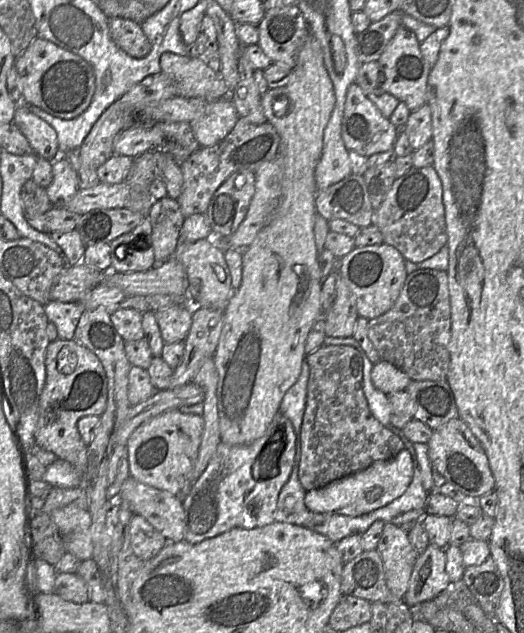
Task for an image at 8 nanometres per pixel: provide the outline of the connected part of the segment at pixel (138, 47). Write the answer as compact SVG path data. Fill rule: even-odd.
M109 18L109 32L114 43L133 58L144 58L151 50L141 25L132 20Z

